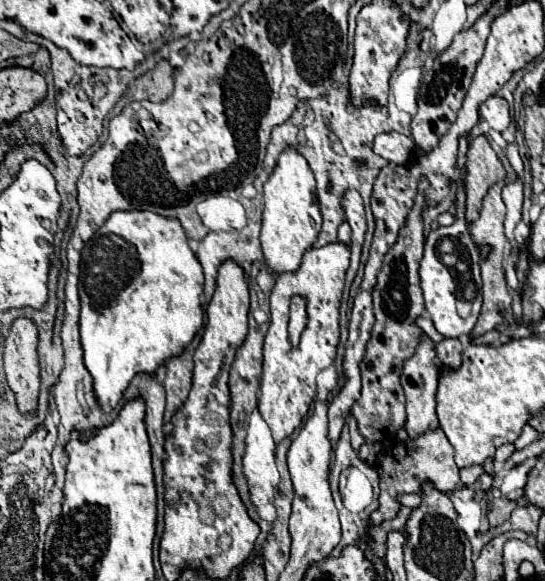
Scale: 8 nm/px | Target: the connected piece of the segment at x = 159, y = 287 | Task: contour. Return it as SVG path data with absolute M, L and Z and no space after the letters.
M147 209L113 211L109 219L95 231L81 251L81 347L85 367L93 377L93 391L101 405L115 407L129 381L145 371L155 373L157 367L173 355L179 355L191 343L203 325L201 311L203 271L197 255L189 247L189 239L179 219L169 219Z

